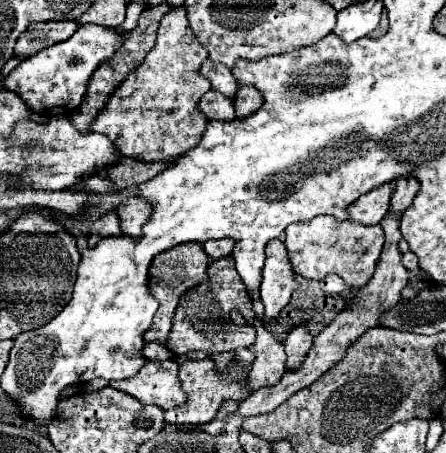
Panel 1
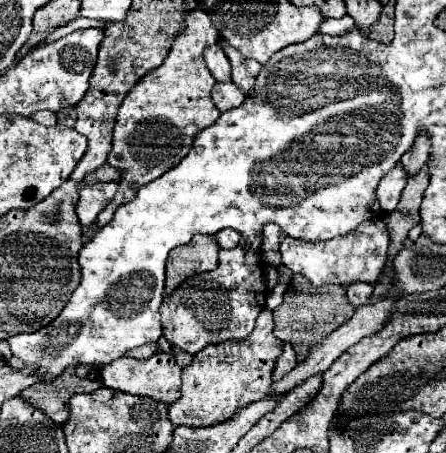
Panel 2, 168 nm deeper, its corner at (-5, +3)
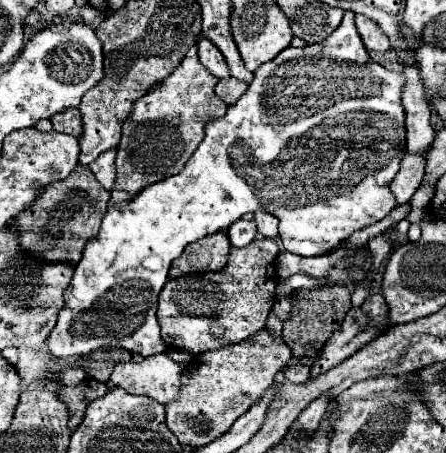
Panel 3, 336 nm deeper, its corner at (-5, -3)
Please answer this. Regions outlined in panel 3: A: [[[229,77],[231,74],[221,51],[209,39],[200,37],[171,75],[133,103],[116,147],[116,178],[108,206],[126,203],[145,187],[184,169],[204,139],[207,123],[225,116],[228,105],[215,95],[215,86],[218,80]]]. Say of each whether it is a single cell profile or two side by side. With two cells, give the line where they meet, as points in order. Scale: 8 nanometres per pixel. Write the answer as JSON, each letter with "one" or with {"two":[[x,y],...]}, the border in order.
{"A":{"two":[[198,42],[198,60],[217,80]]}}

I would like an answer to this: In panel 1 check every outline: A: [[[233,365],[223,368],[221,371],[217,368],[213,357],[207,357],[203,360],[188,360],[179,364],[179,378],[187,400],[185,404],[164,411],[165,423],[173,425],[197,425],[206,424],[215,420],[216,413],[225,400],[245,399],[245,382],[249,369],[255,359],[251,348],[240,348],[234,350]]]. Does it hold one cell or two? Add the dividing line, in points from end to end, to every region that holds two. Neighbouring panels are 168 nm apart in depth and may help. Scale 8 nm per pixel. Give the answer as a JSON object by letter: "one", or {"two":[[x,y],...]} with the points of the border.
{"A":"one"}

